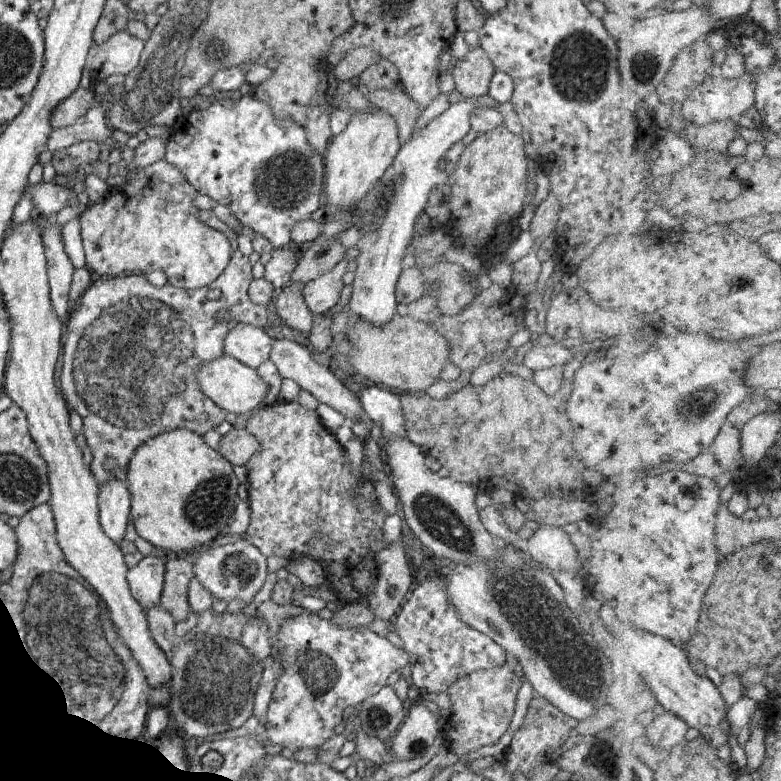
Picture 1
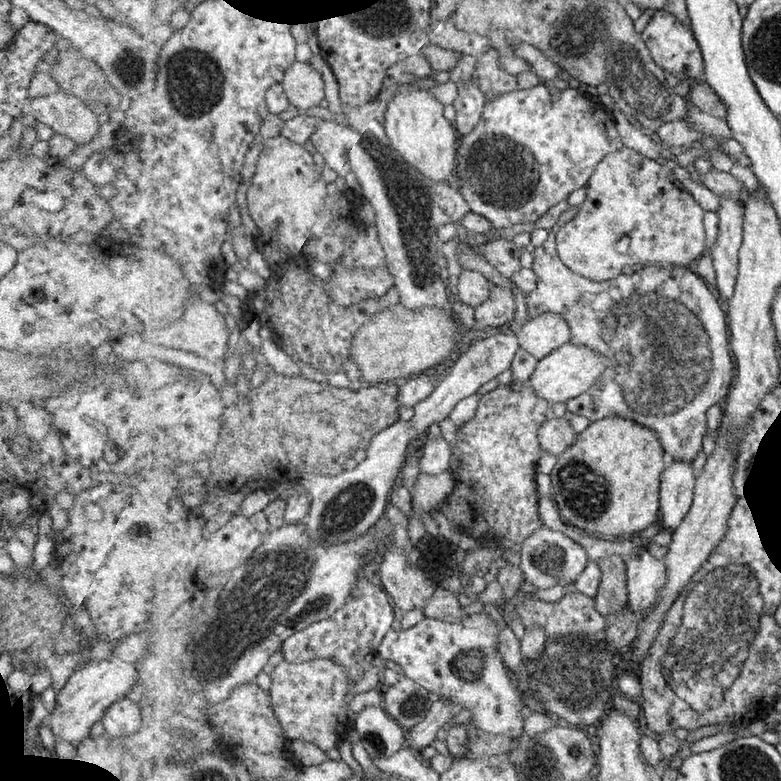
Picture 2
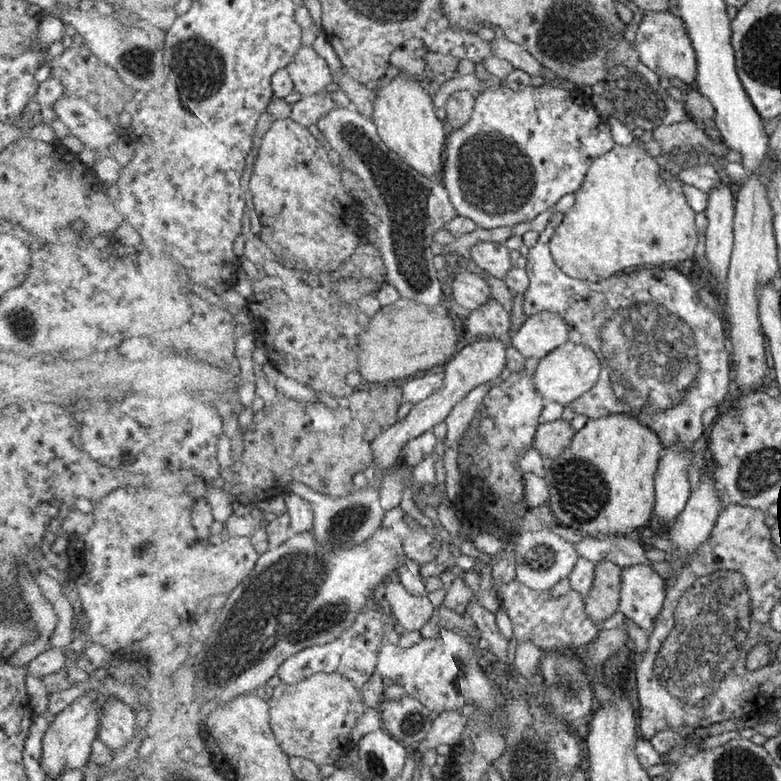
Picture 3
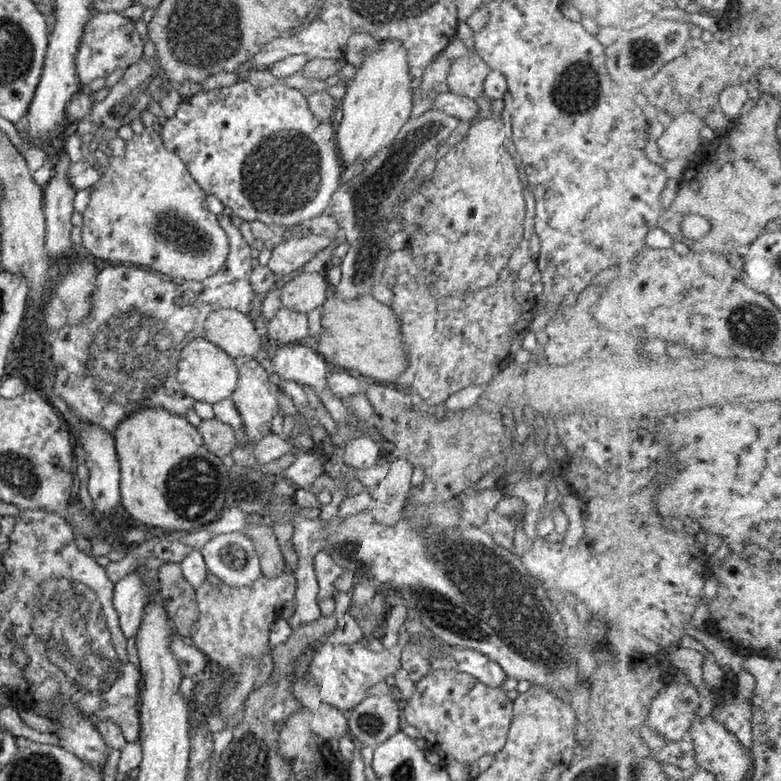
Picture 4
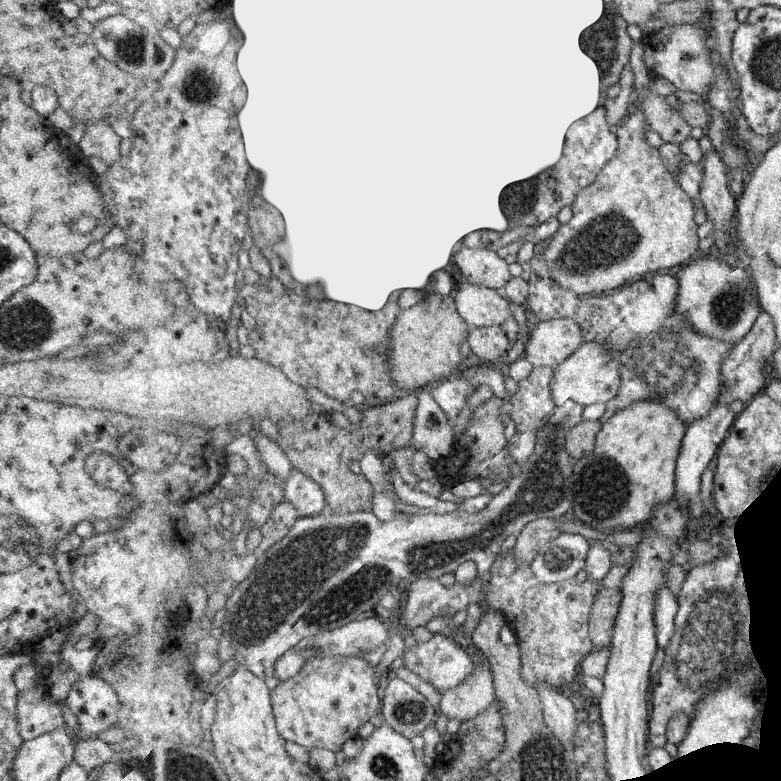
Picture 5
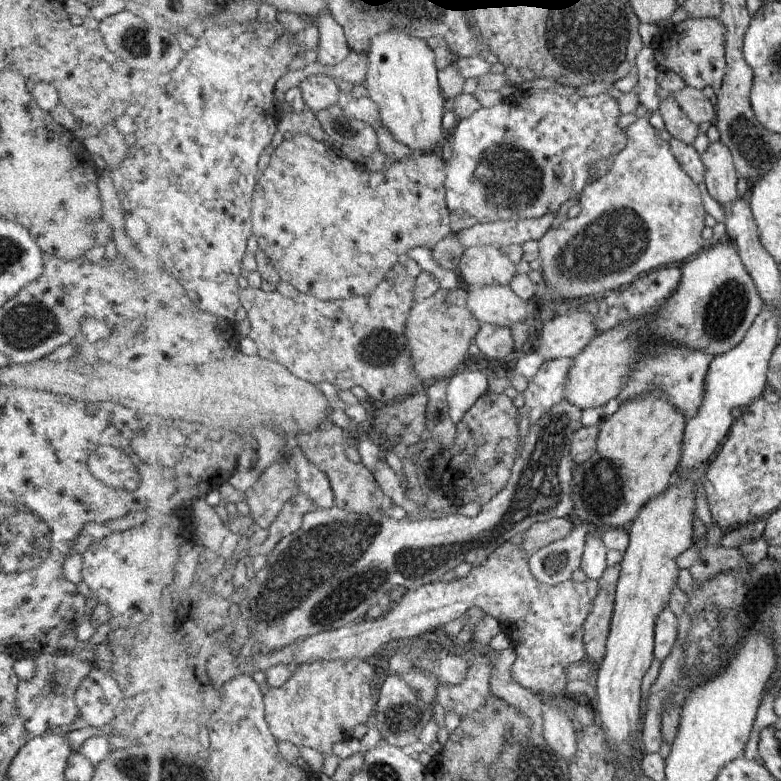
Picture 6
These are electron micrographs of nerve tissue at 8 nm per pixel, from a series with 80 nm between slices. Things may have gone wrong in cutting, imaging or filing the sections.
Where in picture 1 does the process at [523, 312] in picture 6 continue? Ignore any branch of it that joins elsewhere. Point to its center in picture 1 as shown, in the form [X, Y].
[320, 294]

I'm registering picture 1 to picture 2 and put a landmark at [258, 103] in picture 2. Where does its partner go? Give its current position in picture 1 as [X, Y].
[516, 94]

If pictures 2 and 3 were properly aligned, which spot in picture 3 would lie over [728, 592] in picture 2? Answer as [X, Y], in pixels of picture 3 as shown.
[719, 593]

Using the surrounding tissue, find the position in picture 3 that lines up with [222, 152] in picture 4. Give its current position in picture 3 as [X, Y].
[557, 151]

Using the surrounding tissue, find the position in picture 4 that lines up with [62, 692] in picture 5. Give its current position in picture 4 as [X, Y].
[711, 695]

